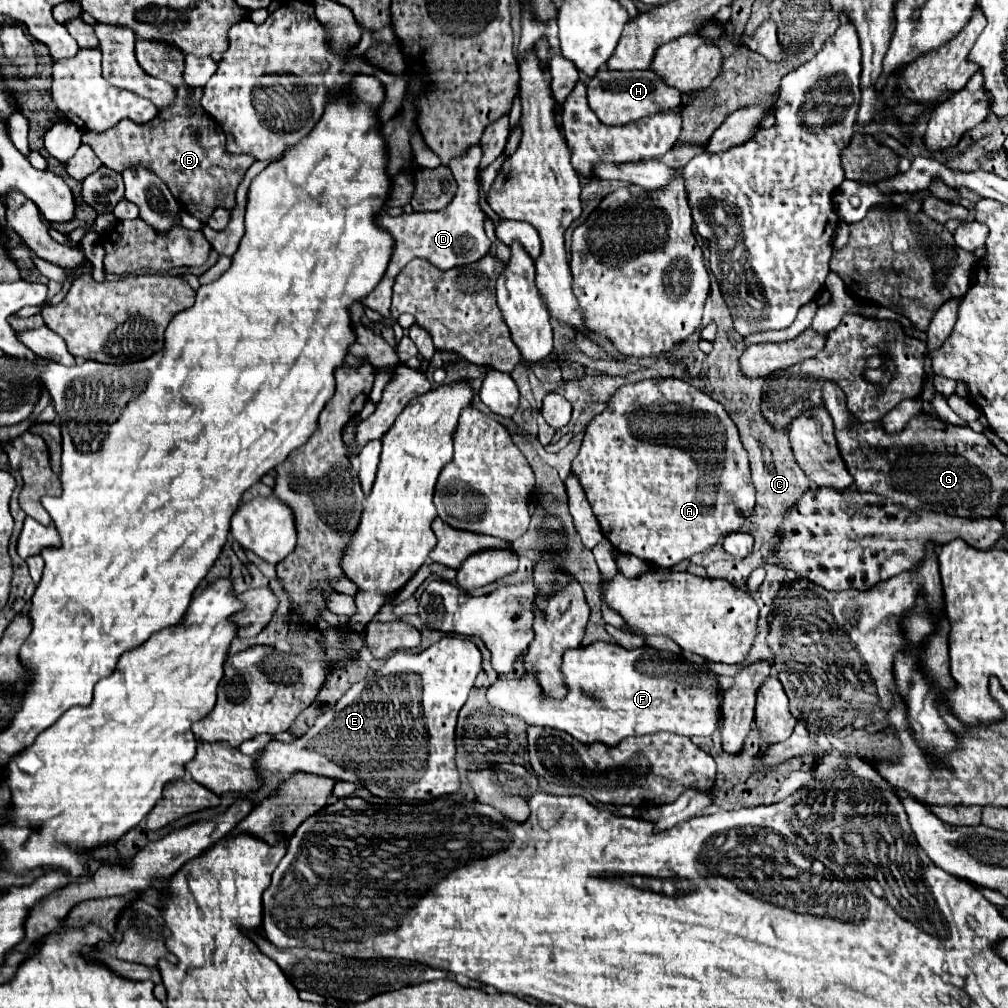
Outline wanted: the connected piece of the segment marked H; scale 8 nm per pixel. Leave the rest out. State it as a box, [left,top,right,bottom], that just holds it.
[587,67,681,125]

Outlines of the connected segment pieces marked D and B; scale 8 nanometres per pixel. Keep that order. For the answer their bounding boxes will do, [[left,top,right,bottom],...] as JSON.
[[361,145,491,317],[83,87,251,231]]

